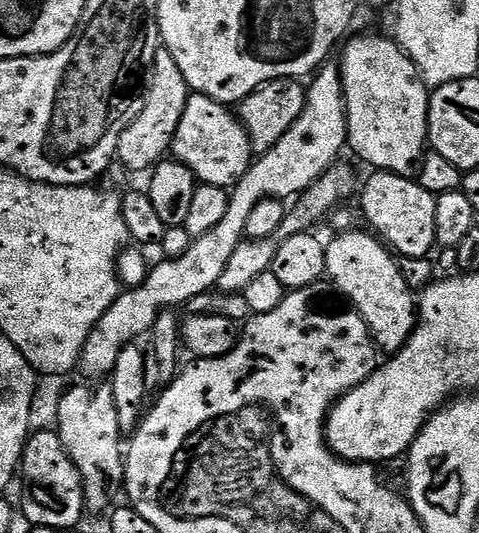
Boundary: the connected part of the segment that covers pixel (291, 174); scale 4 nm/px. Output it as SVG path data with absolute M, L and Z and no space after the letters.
M324 64L320 66L310 82L306 87L307 103L301 116L293 124L293 128L289 128L289 132L285 132L285 136L281 136L281 140L277 140L277 144L273 144L273 148L269 148L269 152L258 155L245 172L245 176L241 176L237 185L230 187L229 212L225 212L221 224L217 224L217 228L213 228L213 232L205 232L205 236L194 239L190 248L181 256L167 258L162 260L163 262L157 263L156 266L154 263L148 269L147 279L139 286L124 289L120 293L119 299L109 308L109 312L105 312L105 316L101 316L101 320L97 320L93 332L89 332L89 340L85 342L85 348L79 357L77 370L78 373L81 372L87 377L84 379L106 379L115 371L117 356L121 356L125 347L138 343L140 341L138 338L142 334L144 337L150 331L160 313L170 311L172 308L180 308L179 306L186 307L195 296L201 296L207 291L214 291L218 287L221 272L225 272L225 268L229 265L229 259L233 256L233 251L237 249L237 244L243 242L247 233L245 220L249 220L249 215L253 213L253 208L257 204L268 200L288 200L287 198L291 197L294 199L296 196L304 194L319 177L340 161L339 153L347 146L347 109L343 103L343 81L339 75L338 65Z

